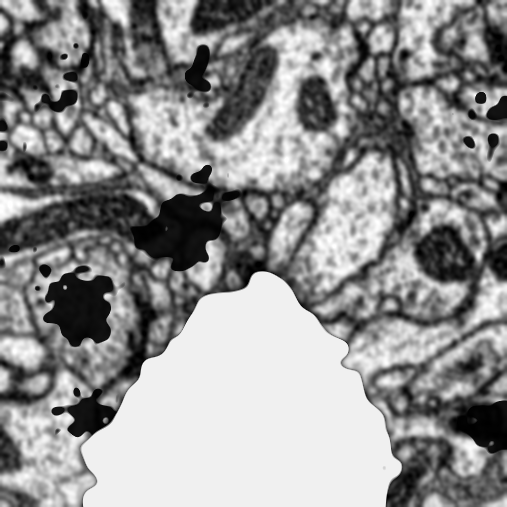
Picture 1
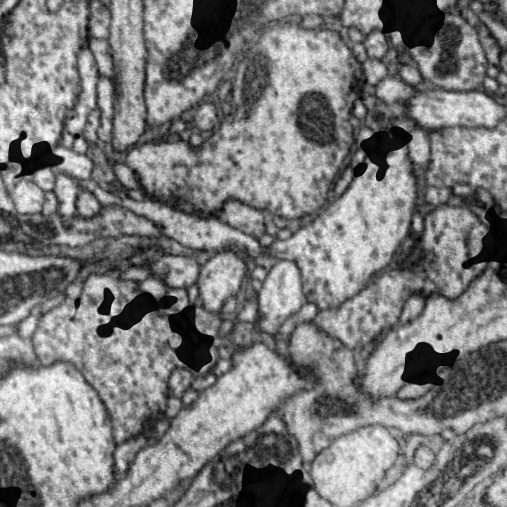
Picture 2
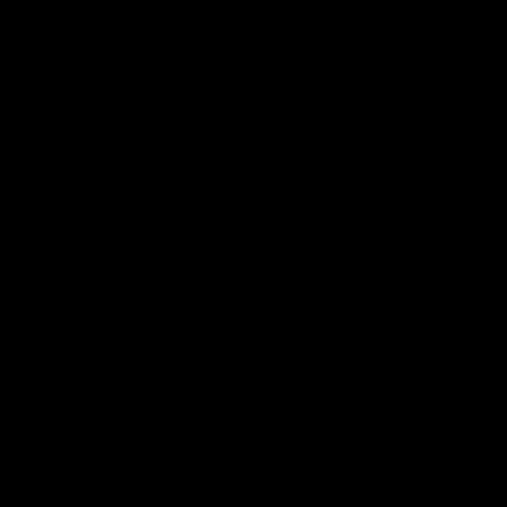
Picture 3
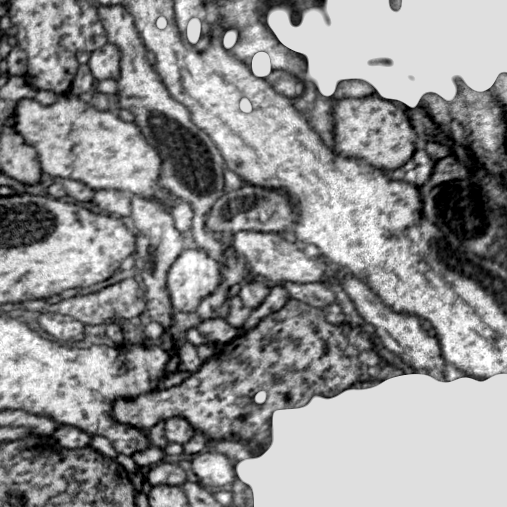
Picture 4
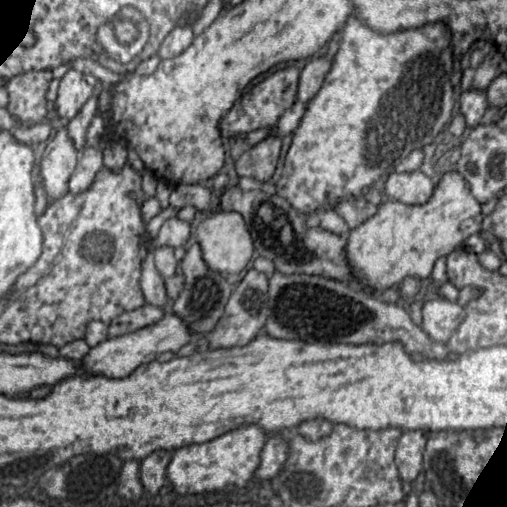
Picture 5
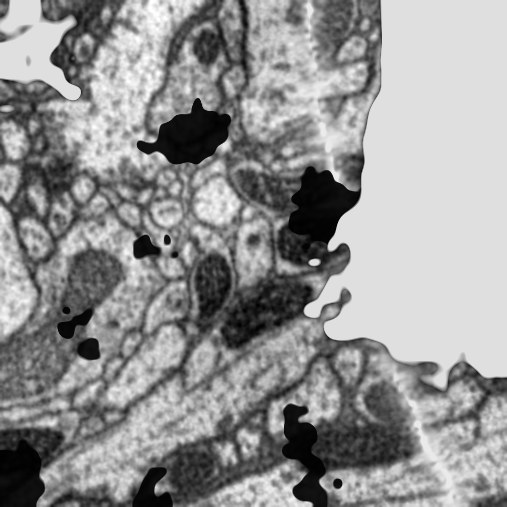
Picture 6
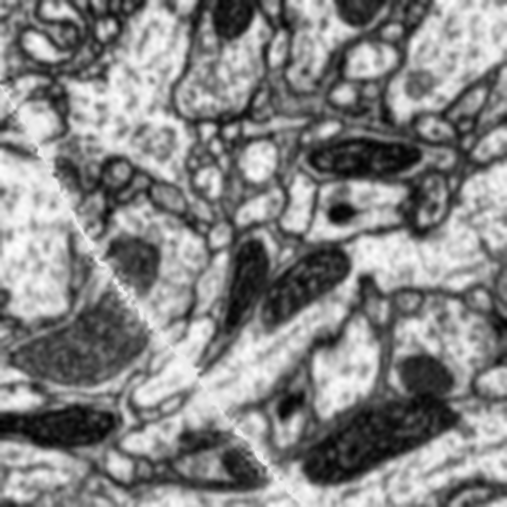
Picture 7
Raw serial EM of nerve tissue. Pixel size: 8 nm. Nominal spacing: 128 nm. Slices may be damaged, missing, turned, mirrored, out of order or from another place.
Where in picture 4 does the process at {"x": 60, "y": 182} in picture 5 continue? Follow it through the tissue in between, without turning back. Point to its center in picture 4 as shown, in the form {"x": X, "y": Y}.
{"x": 213, "y": 468}

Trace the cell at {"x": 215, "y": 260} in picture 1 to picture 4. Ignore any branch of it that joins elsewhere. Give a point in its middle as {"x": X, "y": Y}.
{"x": 192, "y": 276}

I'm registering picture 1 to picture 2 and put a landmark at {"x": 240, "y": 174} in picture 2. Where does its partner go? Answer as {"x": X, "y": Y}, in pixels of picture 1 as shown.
{"x": 241, "y": 143}

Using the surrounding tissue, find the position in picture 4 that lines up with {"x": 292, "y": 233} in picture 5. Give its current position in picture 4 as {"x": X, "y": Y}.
{"x": 148, "y": 228}

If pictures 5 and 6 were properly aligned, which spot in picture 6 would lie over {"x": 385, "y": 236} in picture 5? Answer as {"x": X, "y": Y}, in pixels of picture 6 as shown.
{"x": 357, "y": 131}

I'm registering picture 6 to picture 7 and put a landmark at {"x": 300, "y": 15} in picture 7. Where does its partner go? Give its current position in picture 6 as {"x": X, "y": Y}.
{"x": 270, "y": 50}

